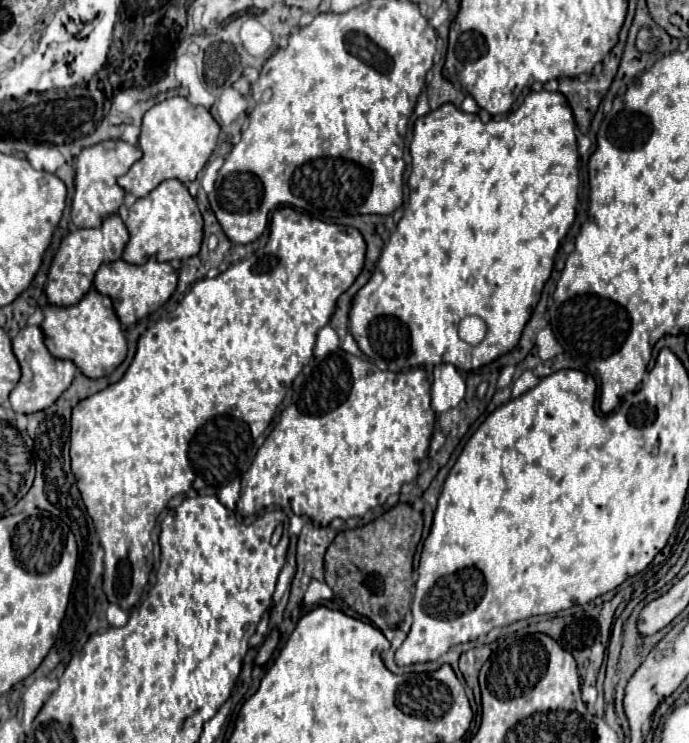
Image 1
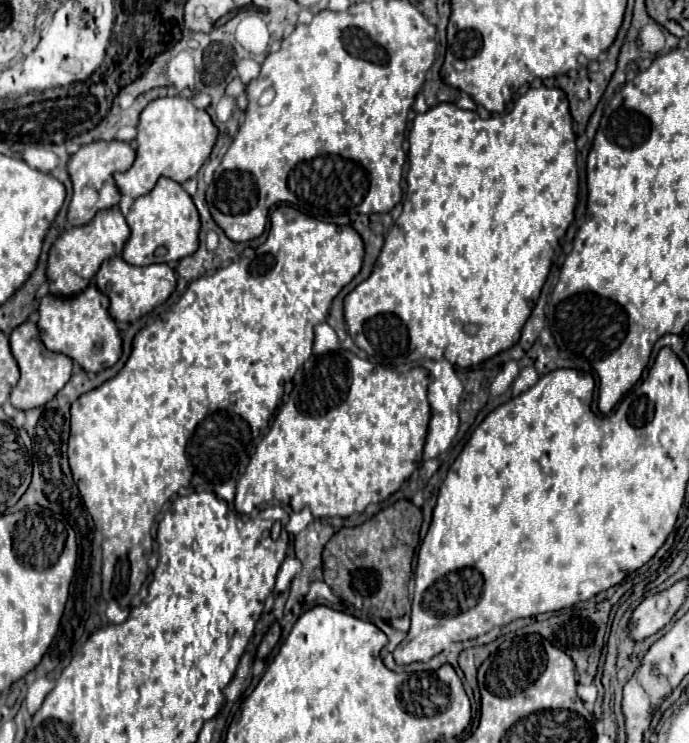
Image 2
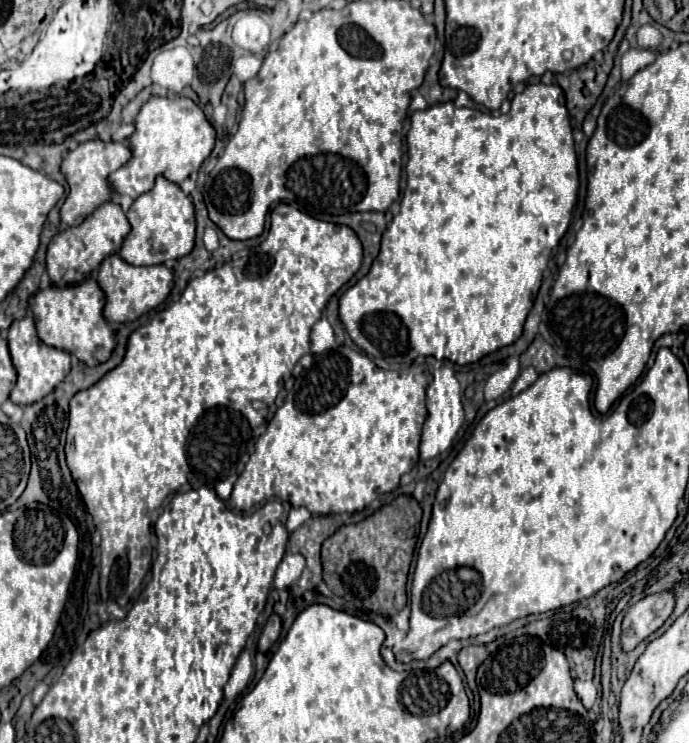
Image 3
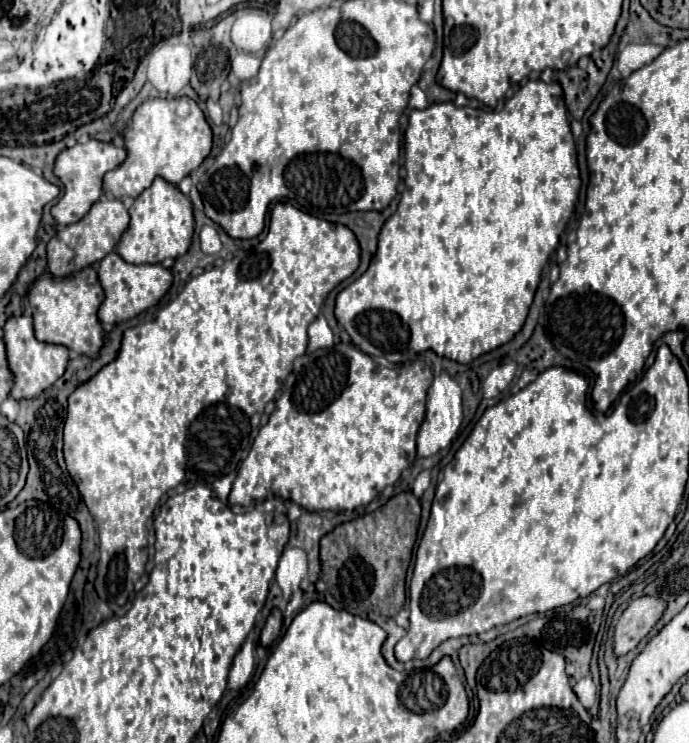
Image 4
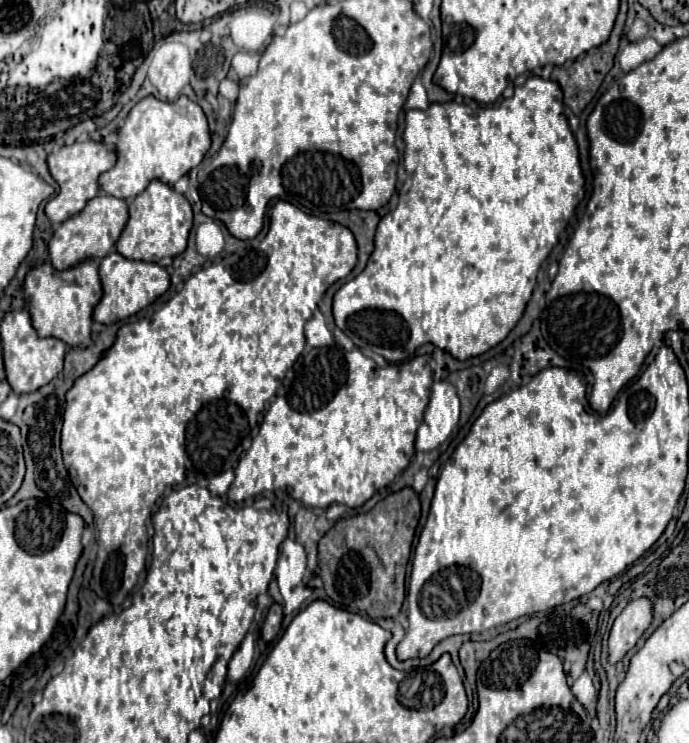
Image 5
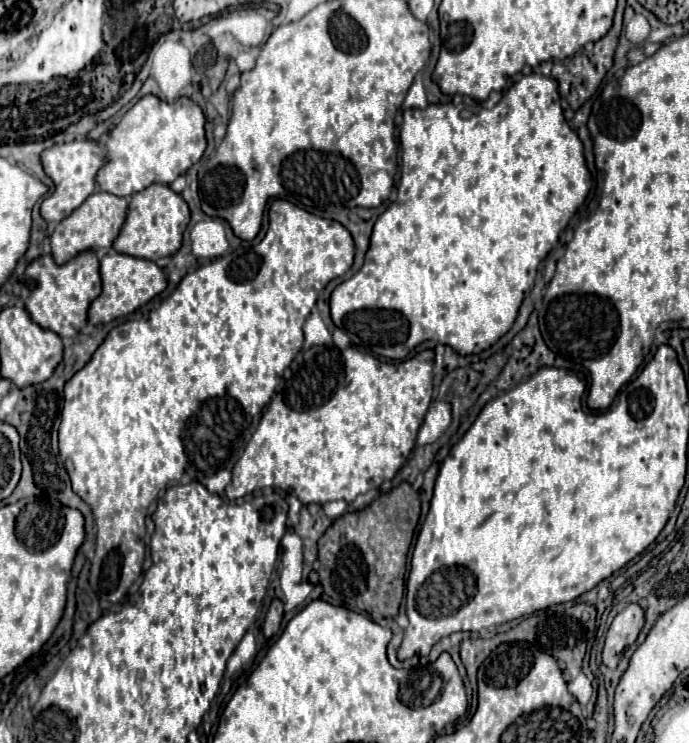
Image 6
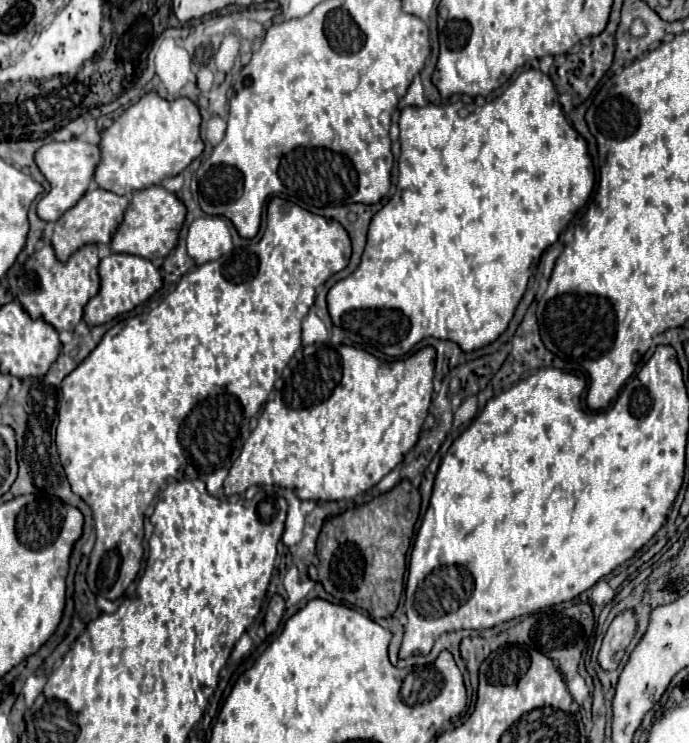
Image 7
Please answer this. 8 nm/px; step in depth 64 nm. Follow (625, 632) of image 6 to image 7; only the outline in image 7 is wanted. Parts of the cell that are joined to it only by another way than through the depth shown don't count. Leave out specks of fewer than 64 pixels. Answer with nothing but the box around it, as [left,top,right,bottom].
[598,610,636,670]

